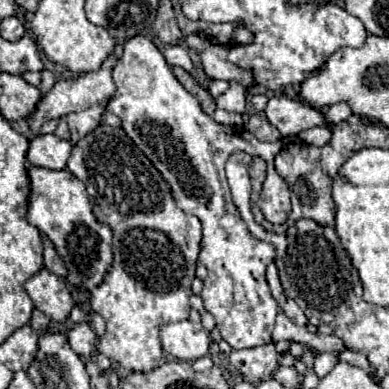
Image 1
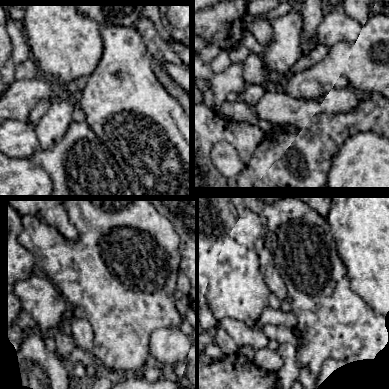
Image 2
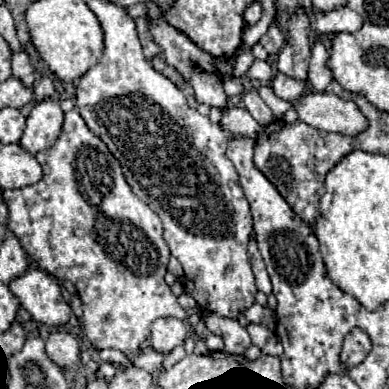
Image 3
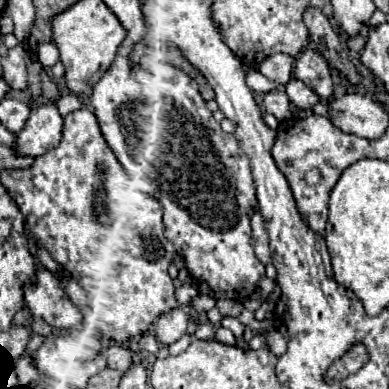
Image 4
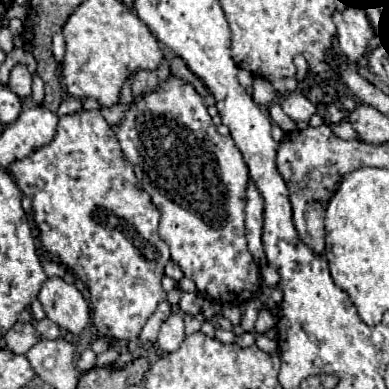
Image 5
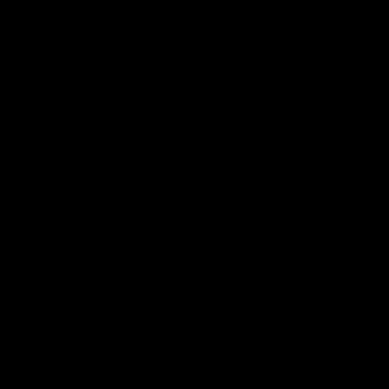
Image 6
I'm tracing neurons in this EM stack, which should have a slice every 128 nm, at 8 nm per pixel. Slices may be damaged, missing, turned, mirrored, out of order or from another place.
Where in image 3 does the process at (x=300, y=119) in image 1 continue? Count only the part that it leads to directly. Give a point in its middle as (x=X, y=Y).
(x=327, y=112)

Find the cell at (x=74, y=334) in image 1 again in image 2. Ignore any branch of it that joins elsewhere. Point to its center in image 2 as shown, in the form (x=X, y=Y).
(x=65, y=344)

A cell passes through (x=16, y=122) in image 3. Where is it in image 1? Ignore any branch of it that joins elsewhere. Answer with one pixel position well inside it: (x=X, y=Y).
(x=52, y=152)

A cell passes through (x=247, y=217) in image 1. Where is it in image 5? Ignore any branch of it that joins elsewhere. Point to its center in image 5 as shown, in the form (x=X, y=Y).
(x=319, y=330)

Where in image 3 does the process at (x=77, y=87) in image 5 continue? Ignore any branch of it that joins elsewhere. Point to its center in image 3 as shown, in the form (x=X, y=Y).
(x=67, y=36)

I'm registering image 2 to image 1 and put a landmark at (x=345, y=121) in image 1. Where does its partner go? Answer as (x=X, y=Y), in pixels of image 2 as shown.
(x=338, y=100)

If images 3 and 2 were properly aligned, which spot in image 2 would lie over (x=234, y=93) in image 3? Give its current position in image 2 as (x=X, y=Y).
(x=242, y=95)

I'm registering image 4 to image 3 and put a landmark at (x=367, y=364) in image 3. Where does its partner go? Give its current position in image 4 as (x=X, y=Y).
(x=368, y=365)

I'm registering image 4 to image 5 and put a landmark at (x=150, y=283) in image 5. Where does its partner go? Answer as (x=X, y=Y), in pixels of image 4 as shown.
(x=152, y=277)

